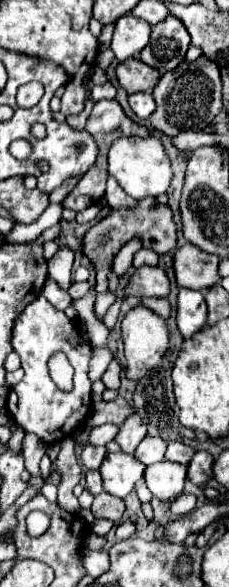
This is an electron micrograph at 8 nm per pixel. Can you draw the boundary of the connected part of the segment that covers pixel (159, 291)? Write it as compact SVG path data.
M140 267L132 273L130 283L126 285L126 295L136 297L168 297L170 281L160 267Z

